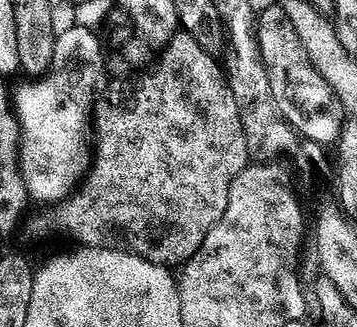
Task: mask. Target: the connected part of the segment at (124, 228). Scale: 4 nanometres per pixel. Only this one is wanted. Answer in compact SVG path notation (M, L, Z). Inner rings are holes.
M184 31L174 33L172 39L160 50L161 58L152 66L153 73L146 72L140 78L137 89L133 89L122 101L101 101L94 100L93 111L91 114L91 133L97 136L97 150L91 153L91 164L87 169L87 176L83 183L78 184L77 188L65 198L58 201L52 207L45 207L42 213L30 212L24 218L25 229L33 237L49 237L52 233L70 233L74 237L74 242L80 243L85 247L101 247L106 243L123 243L124 248L131 253L139 254L143 259L147 259L156 265L166 267L180 267L185 264L195 251L199 251L199 243L219 223L223 211L227 207L227 191L231 187L231 179L239 175L246 165L250 164L247 153L247 145L244 143L243 128L239 121L239 110L235 105L235 95L232 94L231 87L225 76L221 74L221 69L217 66L217 61L210 50L205 49L192 35Z

